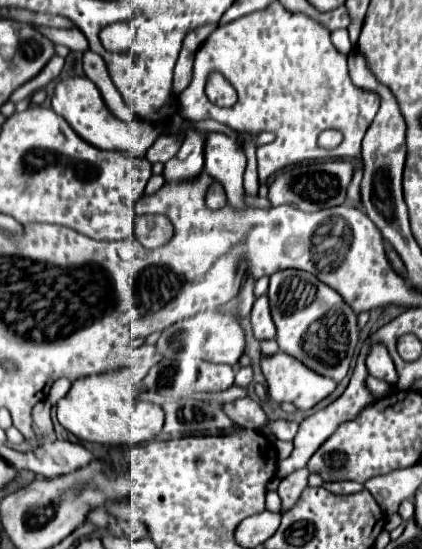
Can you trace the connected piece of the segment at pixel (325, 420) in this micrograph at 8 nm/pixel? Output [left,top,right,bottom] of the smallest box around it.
[277,349,373,477]

